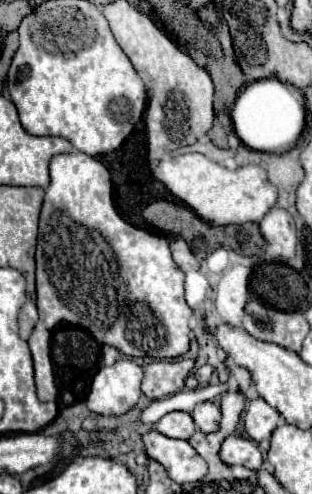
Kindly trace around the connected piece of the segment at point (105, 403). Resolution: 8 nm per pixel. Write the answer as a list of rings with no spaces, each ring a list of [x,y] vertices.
[[[119,360],[113,366],[101,368],[91,384],[91,392],[87,396],[87,408],[95,414],[103,416],[121,416],[127,414],[131,408],[135,408],[139,396],[141,396],[141,380],[143,380],[143,368],[135,364],[133,360]]]

